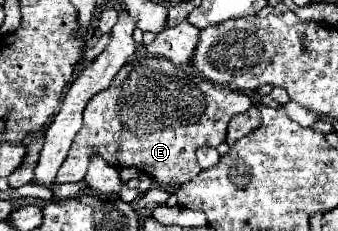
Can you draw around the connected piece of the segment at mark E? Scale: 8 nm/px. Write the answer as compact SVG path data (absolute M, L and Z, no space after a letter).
M135 58L133 62L127 62L113 82L109 84L107 90L95 94L85 106L83 112L83 128L77 132L73 146L69 150L69 156L65 158L63 166L57 172L57 184L63 182L79 182L85 178L85 170L89 166L89 158L93 154L105 158L111 166L123 168L123 166L133 166L157 182L175 182L183 184L189 182L199 174L199 164L197 164L197 148L199 146L219 146L225 142L225 132L227 124L233 116L247 112L251 106L251 98L243 92L213 84L211 80L203 78L193 70L191 66L177 66L165 58Z

